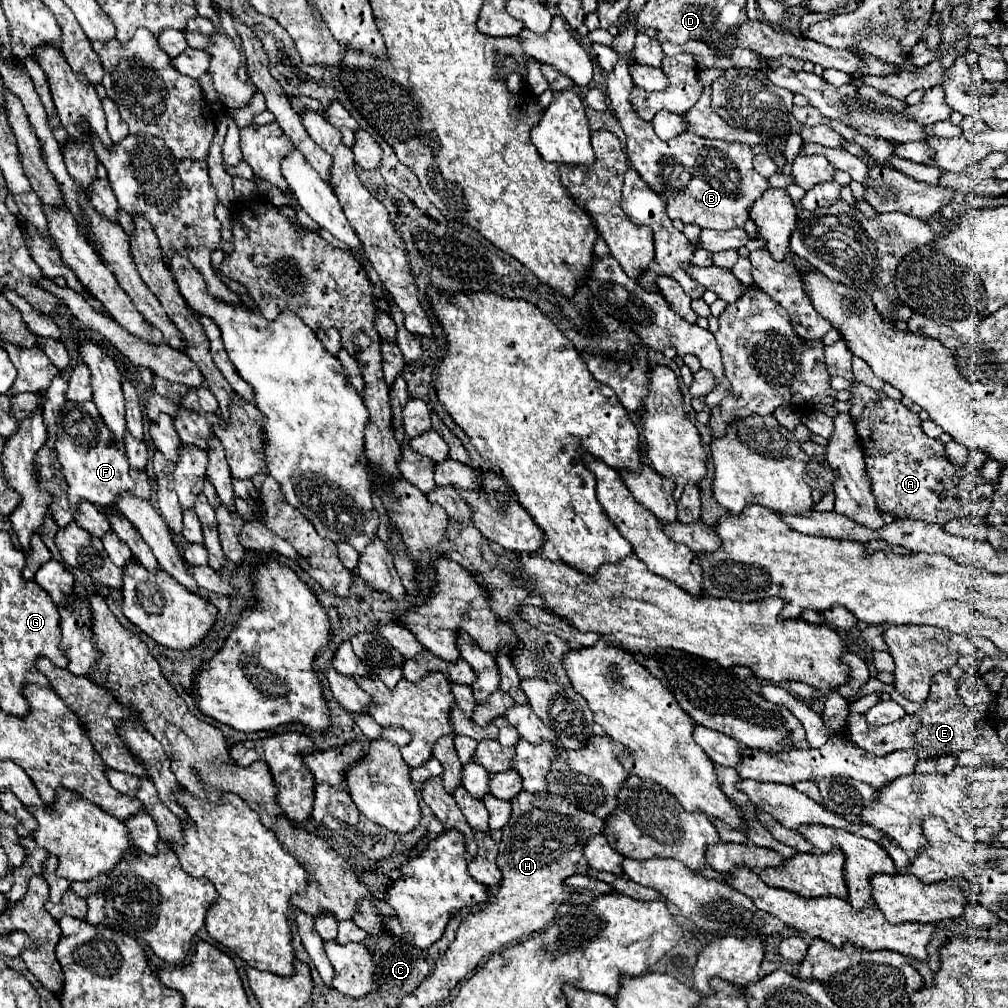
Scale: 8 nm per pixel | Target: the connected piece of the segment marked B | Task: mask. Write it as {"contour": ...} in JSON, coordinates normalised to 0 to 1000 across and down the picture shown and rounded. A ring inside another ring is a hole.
{"contour":[[[621,24],[617,28],[617,32],[611,36],[607,48],[615,54],[615,62],[611,63],[611,67],[603,73],[603,95],[607,101],[607,109],[621,133],[621,153],[625,159],[625,165],[637,175],[637,179],[649,188],[653,190],[659,198],[661,198],[661,210],[663,216],[667,218],[677,218],[679,222],[690,222],[692,226],[704,226],[704,228],[716,228],[722,230],[726,226],[738,224],[738,220],[742,218],[742,208],[744,204],[764,187],[762,179],[756,177],[748,167],[746,167],[746,149],[742,143],[734,143],[734,141],[714,141],[714,139],[702,139],[702,137],[694,137],[688,133],[675,133],[667,139],[655,139],[645,121],[637,119],[631,115],[631,111],[627,109],[623,95],[625,95],[629,81],[627,75],[623,73],[623,60],[627,58],[627,50],[629,50],[629,36],[631,36],[631,28],[629,24]],[[661,165],[667,165],[667,171],[657,171],[661,169]]]}

